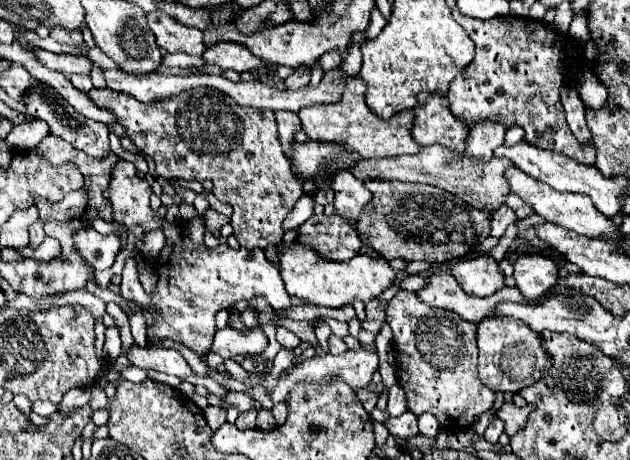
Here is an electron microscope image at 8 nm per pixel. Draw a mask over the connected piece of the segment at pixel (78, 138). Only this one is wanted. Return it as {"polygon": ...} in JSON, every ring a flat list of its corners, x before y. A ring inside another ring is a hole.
{"polygon":[[39,83,39,87,31,93,29,99,25,99,27,103,27,109,29,113,35,117,35,119,43,119,49,123,51,127,51,133,65,139,67,143,71,143,75,149,81,149,83,153,91,155,91,157,107,157,111,153,109,149,109,131,107,131,107,125,103,123,97,123,97,121,91,121,83,115,79,115,71,105,67,105,67,101,63,101,63,97,59,97,59,93,55,93,55,89,51,89,49,85,45,83]]}

